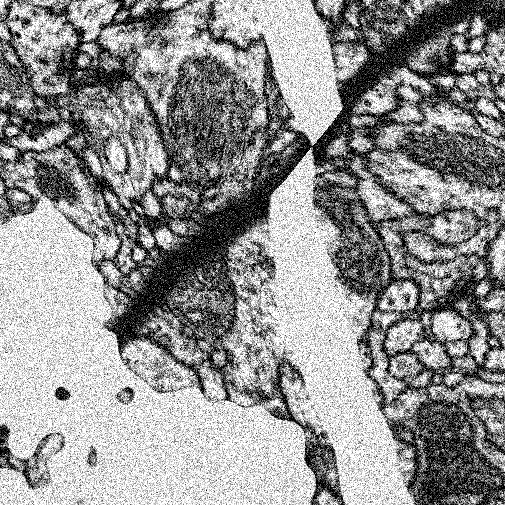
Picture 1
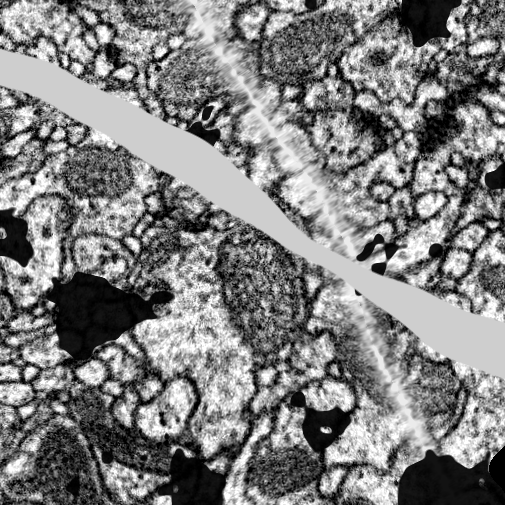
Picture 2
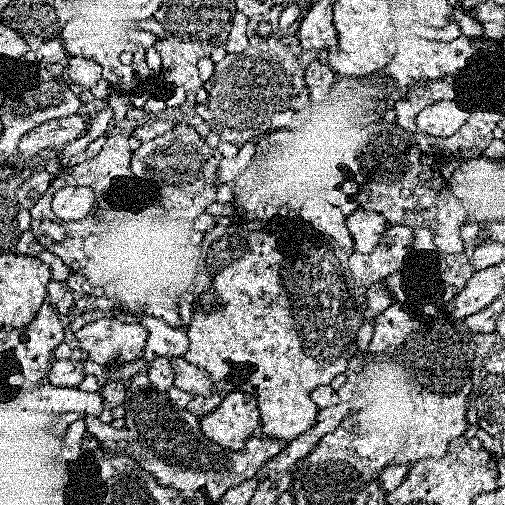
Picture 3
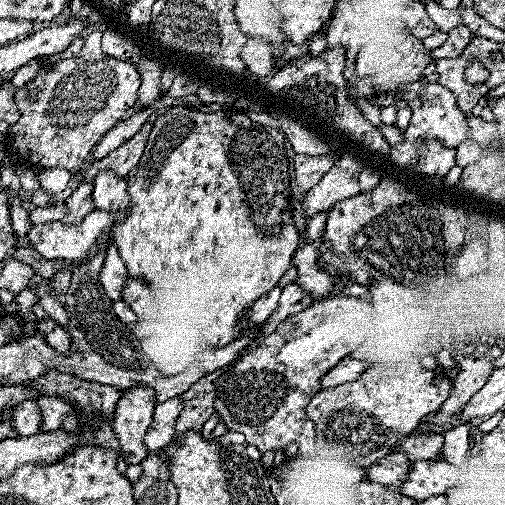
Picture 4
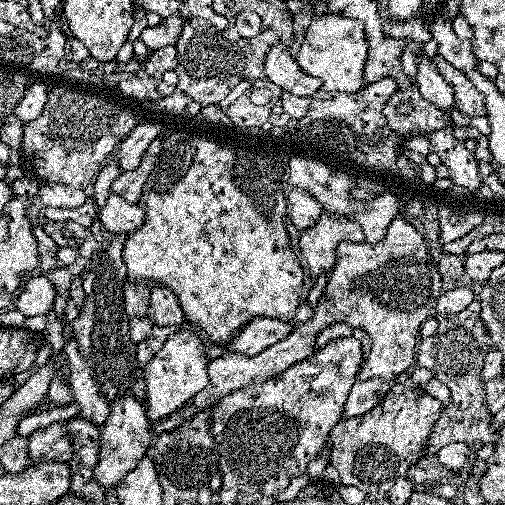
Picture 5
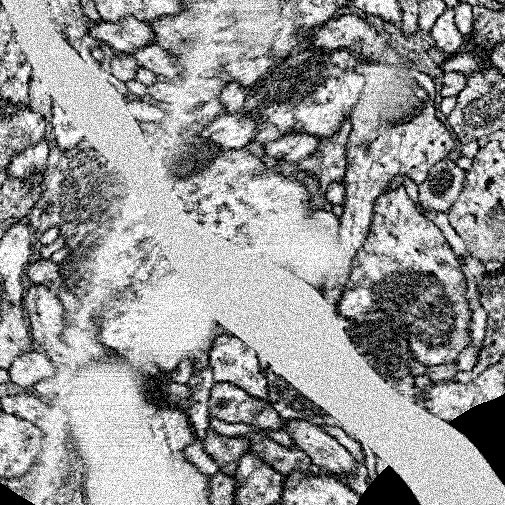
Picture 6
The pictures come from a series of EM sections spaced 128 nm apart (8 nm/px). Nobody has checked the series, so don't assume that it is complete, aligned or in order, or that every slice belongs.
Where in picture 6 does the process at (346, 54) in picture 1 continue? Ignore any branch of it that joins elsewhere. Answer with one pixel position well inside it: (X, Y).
(155, 58)

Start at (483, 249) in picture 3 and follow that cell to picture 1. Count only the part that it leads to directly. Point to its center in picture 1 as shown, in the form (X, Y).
(109, 272)

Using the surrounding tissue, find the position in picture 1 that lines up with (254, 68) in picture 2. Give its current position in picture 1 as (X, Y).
(260, 127)

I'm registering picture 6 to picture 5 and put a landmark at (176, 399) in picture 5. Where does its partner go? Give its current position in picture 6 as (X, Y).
(249, 368)

